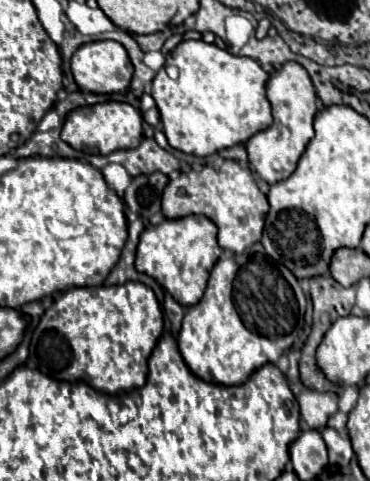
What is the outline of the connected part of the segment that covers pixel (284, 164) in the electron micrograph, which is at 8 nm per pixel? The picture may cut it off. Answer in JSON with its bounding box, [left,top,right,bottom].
[246,62,316,184]

